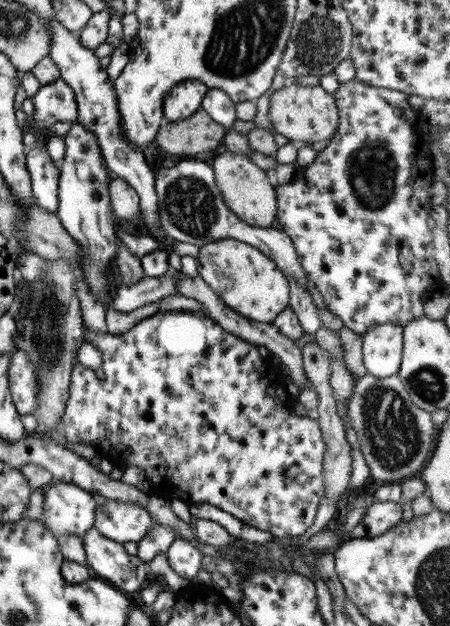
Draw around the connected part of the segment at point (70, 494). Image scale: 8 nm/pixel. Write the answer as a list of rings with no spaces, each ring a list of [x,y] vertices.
[[[54,482],[44,495],[43,514],[41,520],[57,538],[61,534],[75,534],[82,537],[95,523],[97,504],[90,492],[68,482]]]

